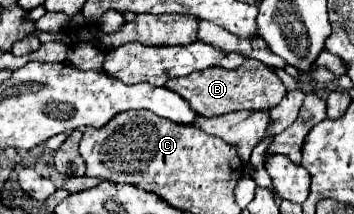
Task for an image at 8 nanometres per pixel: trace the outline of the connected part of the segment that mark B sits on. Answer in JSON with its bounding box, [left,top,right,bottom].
[165,59,285,117]

